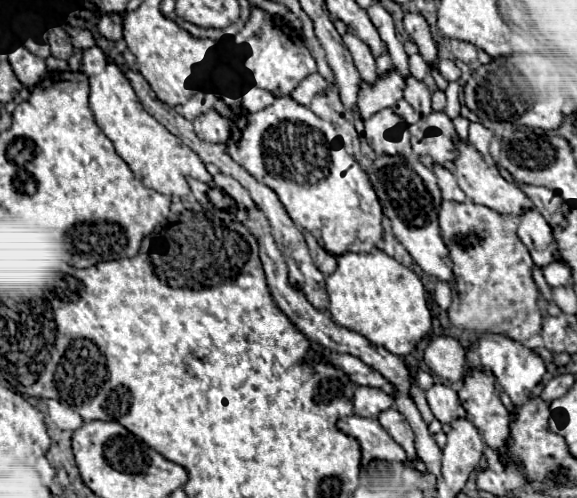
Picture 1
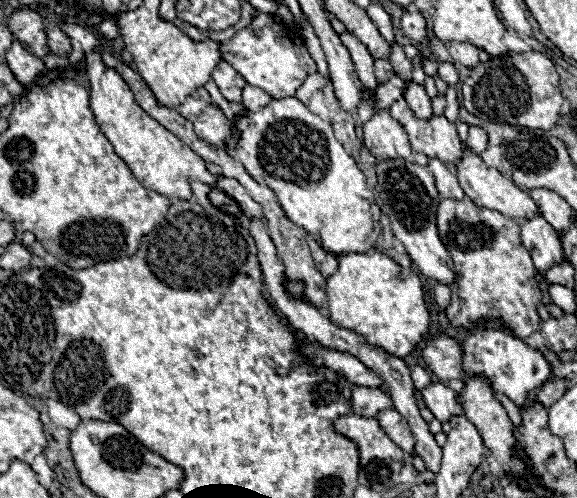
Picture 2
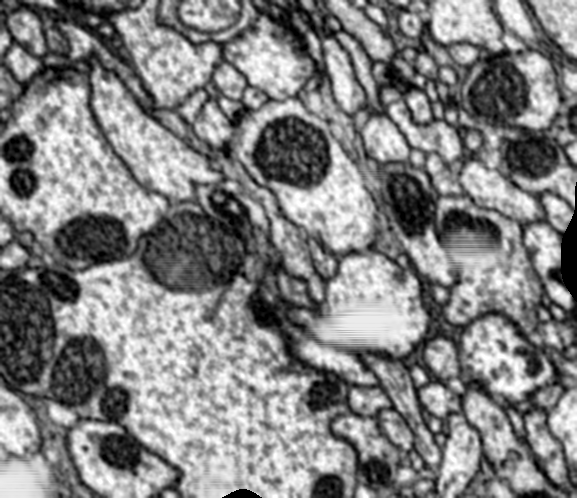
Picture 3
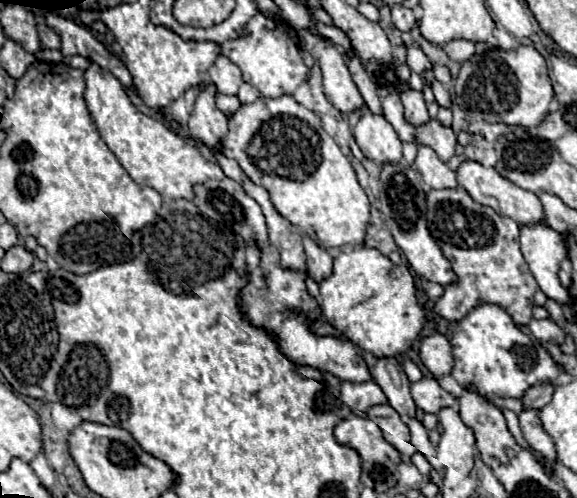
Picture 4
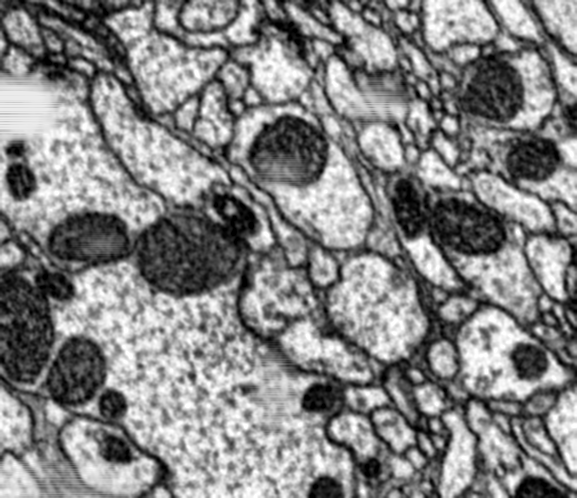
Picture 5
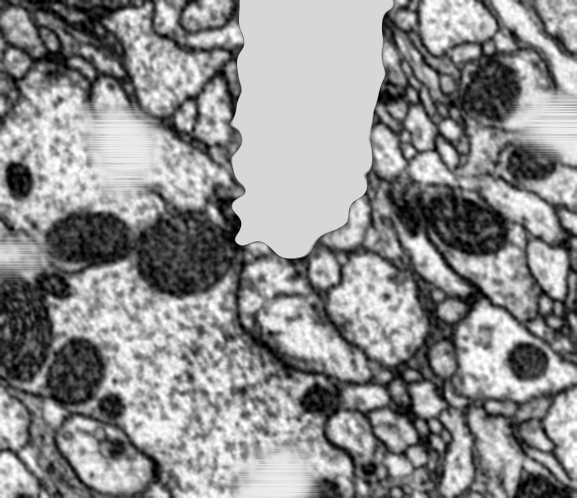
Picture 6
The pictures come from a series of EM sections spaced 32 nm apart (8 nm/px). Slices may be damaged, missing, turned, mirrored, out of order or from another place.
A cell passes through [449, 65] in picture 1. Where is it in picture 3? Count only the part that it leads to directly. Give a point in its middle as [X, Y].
[447, 75]

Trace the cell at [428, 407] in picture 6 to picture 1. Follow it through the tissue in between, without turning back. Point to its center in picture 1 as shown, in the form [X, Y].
[444, 403]

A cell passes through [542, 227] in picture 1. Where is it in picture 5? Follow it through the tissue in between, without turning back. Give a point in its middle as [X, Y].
[549, 256]

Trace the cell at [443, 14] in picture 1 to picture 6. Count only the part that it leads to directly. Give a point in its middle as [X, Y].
[447, 17]

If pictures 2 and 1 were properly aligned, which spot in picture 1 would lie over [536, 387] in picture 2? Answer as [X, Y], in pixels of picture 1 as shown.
[536, 387]

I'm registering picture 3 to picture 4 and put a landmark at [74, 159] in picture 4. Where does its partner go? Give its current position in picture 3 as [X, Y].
[79, 163]

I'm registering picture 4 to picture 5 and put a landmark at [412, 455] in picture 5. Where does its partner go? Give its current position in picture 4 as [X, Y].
[417, 459]

